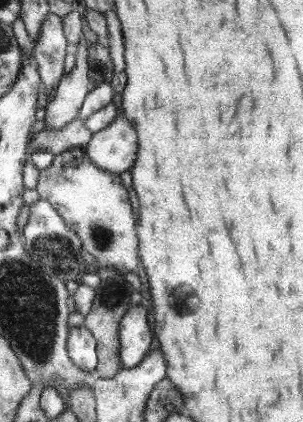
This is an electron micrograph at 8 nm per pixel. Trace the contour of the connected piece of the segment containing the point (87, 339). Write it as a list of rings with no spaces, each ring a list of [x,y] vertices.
[[[84,324],[71,328],[67,349],[70,351],[72,361],[80,369],[88,373],[95,372],[98,365],[97,341]]]

